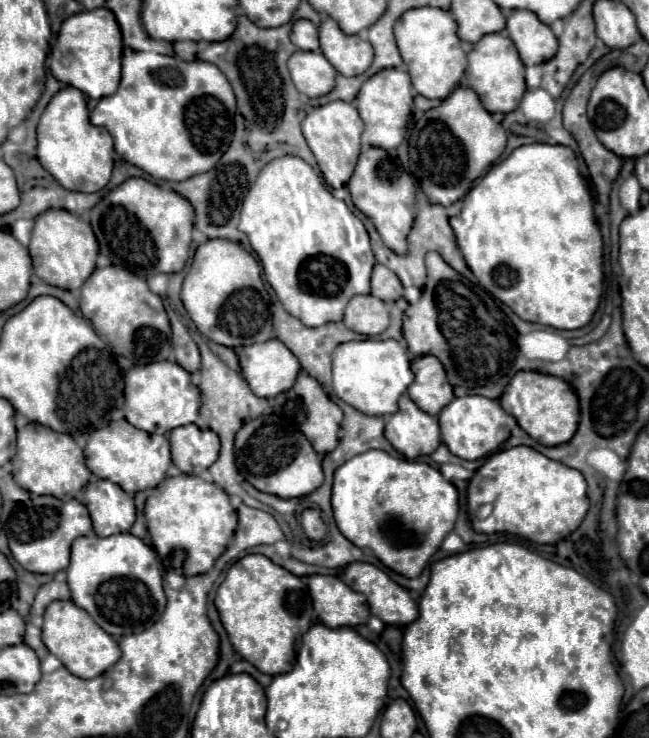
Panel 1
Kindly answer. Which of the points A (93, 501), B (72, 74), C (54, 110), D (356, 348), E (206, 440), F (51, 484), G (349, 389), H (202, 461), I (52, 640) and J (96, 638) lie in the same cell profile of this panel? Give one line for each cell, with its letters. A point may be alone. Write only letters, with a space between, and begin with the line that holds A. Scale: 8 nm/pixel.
A
B
C
D G
E H
F
I J

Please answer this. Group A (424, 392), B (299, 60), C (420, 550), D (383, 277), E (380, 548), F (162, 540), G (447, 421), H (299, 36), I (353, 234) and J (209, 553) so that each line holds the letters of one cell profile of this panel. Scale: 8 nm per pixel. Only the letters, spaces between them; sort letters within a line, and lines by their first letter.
A
B
C E
D
F J
G
H
I

